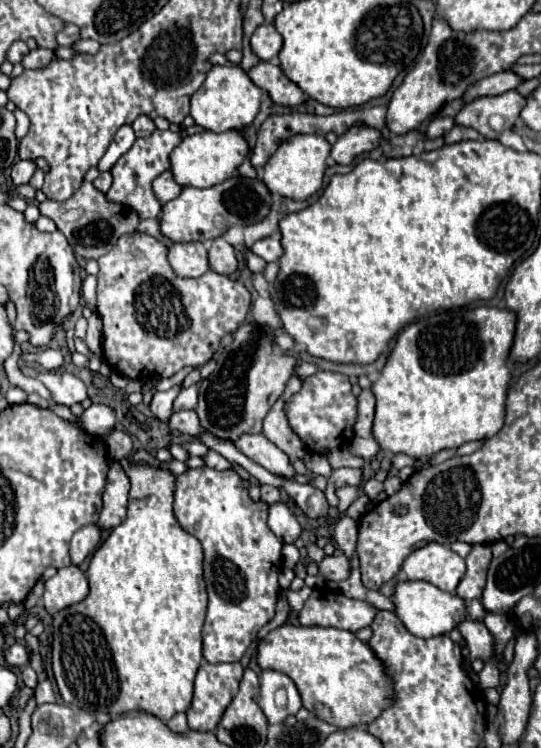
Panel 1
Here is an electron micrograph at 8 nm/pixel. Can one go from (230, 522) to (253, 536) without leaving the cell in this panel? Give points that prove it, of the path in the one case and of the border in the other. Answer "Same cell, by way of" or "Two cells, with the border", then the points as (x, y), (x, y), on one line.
Same cell, by way of (241, 520)

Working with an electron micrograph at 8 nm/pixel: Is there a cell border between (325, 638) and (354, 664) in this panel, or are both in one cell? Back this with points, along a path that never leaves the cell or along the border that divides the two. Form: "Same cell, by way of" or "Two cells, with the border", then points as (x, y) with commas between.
Same cell, by way of (339, 650)

